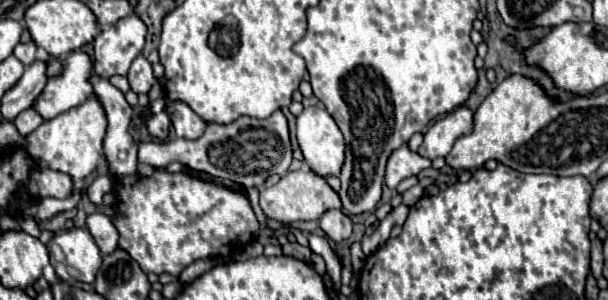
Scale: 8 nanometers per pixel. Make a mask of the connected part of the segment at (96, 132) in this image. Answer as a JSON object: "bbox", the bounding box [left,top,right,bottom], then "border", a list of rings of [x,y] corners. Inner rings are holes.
{"bbox":[26,98,106,182],"border":[[[86,98],[82,106],[74,106],[74,110],[66,110],[58,114],[58,118],[44,120],[34,134],[26,136],[26,150],[36,160],[38,166],[48,166],[58,172],[66,172],[74,182],[82,182],[96,168],[102,156],[102,140],[106,134],[106,112],[102,110],[102,102],[94,98]]]}

